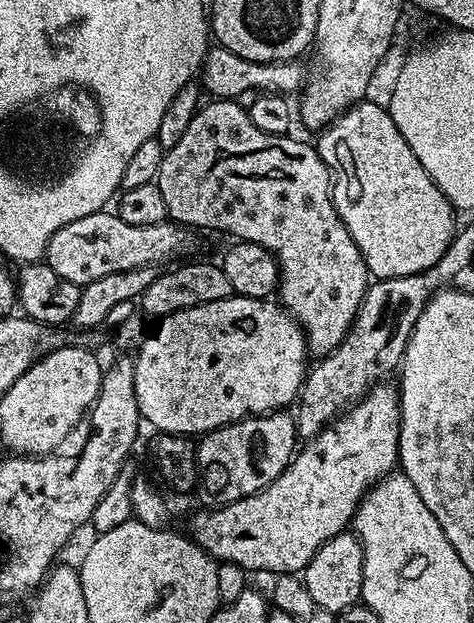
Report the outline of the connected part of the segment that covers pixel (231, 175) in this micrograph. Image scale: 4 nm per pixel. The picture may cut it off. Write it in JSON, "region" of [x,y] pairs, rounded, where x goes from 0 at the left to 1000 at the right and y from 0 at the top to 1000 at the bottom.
{"region":[[[451,159],[443,162],[437,172],[435,167],[420,170],[405,188],[405,194],[397,194],[397,207],[388,207],[388,220],[380,220],[380,226],[371,226],[371,233],[363,233],[344,247],[329,292],[338,311],[346,316],[352,347],[365,356],[390,361],[401,368],[437,364],[443,371],[479,371],[481,376],[494,377],[485,380],[496,385],[515,390],[538,390],[574,404],[586,422],[589,449],[582,474],[593,491],[610,499],[612,507],[627,515],[629,523],[646,538],[652,568],[656,571],[667,570],[665,573],[694,570],[726,547],[738,523],[745,522],[753,499],[759,498],[762,486],[770,480],[774,461],[785,453],[781,433],[772,430],[772,421],[751,393],[751,387],[743,387],[743,374],[734,374],[726,355],[717,355],[717,342],[709,342],[709,329],[696,308],[696,273],[690,271],[688,260],[671,249],[669,234],[654,231],[652,236],[650,231],[635,230],[629,223],[612,223],[610,215],[576,217],[574,213],[557,213],[557,207],[540,207],[540,201],[532,201],[527,193],[525,177],[513,167],[508,172],[506,167],[508,164],[492,159]]]}

